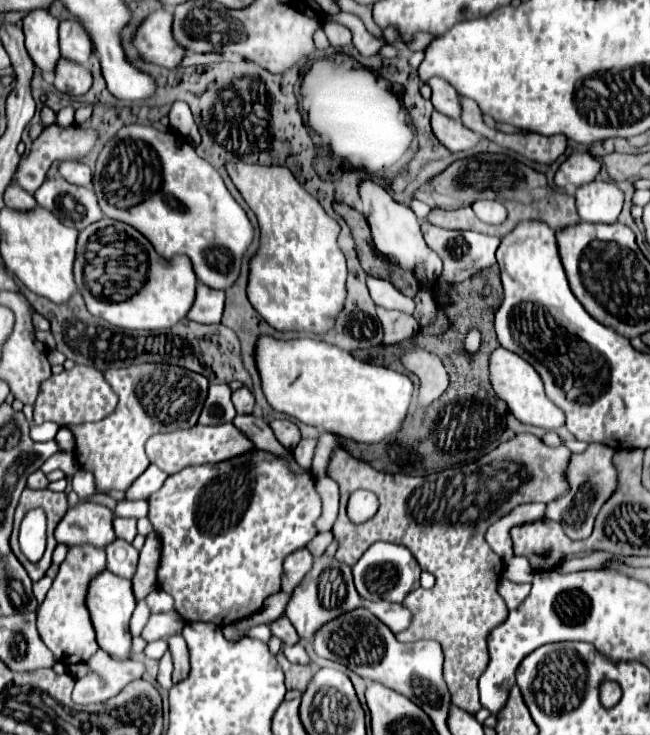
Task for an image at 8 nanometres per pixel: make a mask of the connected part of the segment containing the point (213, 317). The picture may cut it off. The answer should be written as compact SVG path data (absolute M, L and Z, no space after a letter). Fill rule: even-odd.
M198 283L194 305L190 307L186 317L196 323L220 323L222 309L224 309L224 291L210 289L204 283Z

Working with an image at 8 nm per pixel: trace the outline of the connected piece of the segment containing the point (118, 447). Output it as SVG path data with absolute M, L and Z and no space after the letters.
M166 363L108 369L104 375L120 397L116 411L98 423L74 425L70 431L76 437L76 461L96 477L96 487L100 491L126 491L150 465L144 453L148 437L196 425L208 395L208 379L200 373L184 371L184 367L172 367Z

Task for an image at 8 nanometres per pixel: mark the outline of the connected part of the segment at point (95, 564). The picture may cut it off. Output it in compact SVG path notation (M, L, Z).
M70 547L64 563L60 565L60 571L46 595L46 599L40 603L36 615L36 625L42 641L54 657L64 665L84 663L88 661L100 647L96 643L96 633L90 623L90 615L86 609L86 589L94 575L106 569L106 553L98 547Z

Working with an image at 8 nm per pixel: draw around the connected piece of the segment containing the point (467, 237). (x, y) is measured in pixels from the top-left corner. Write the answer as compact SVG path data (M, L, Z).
M422 223L422 235L426 239L426 245L438 253L438 257L444 261L444 271L442 271L442 281L450 283L450 281L464 281L468 279L472 273L494 265L496 263L496 249L500 245L498 237L490 237L484 233L476 233L476 231L448 231L430 223Z

